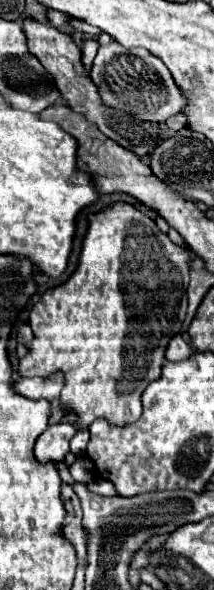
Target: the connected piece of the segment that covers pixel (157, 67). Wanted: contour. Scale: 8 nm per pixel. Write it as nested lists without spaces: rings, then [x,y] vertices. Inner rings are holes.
[[[116,40],[108,46],[100,46],[90,68],[90,78],[94,80],[106,106],[122,110],[144,122],[164,122],[186,108],[186,96],[174,82],[170,70],[146,48],[124,48]]]

